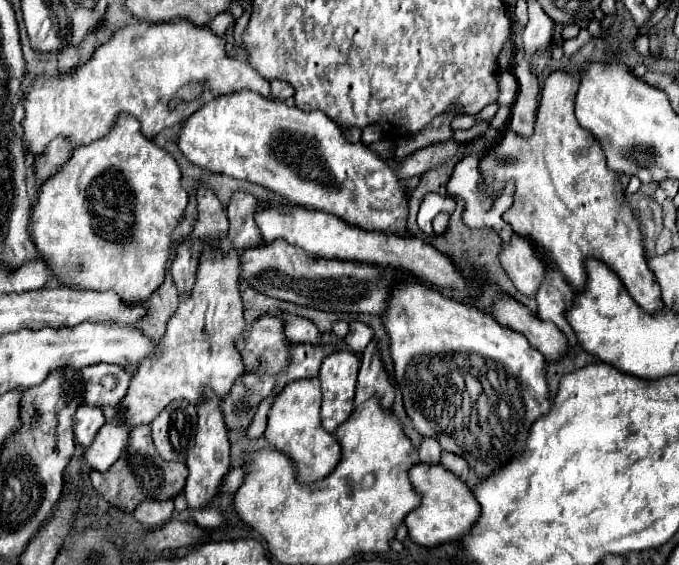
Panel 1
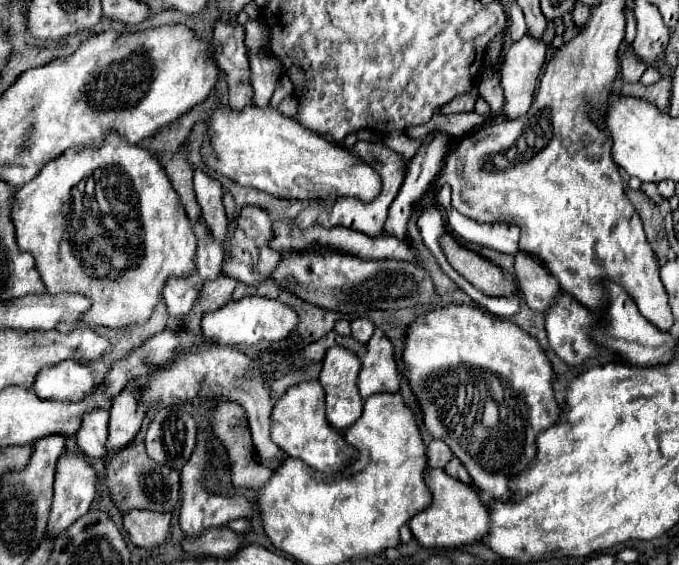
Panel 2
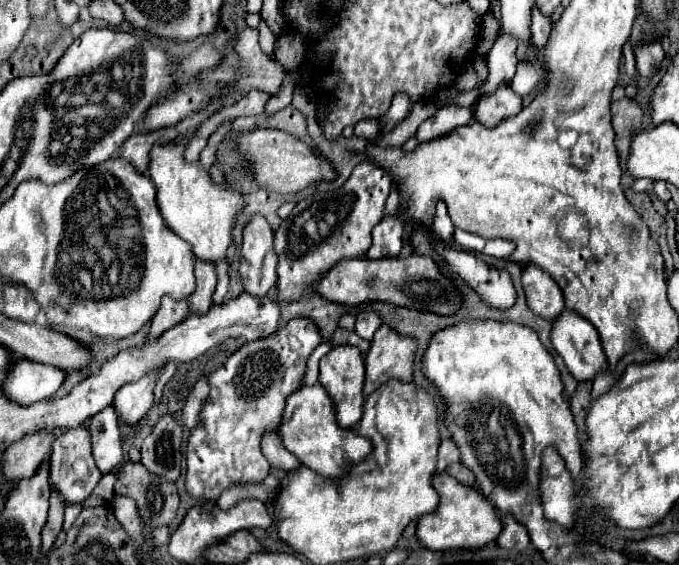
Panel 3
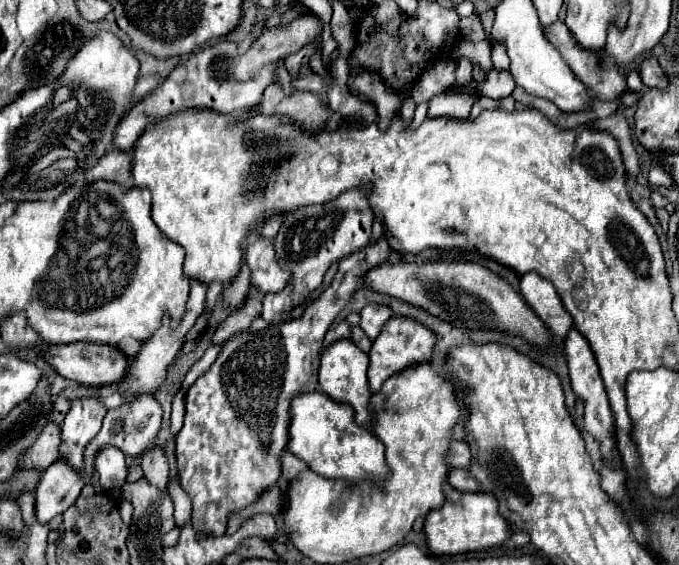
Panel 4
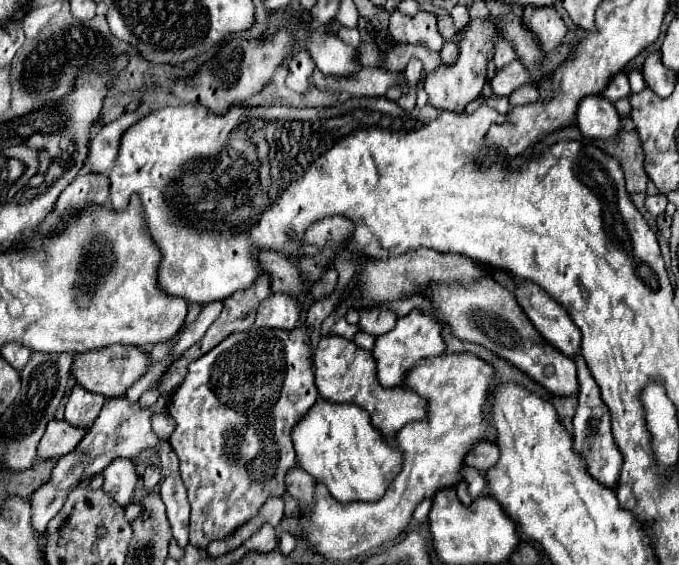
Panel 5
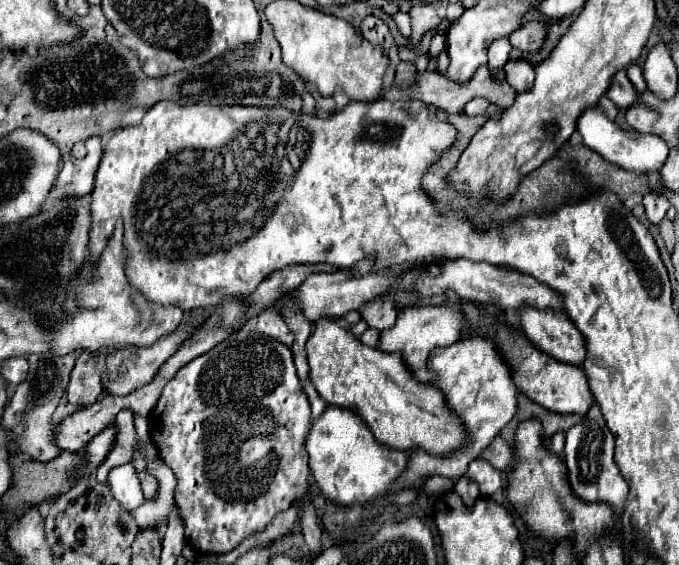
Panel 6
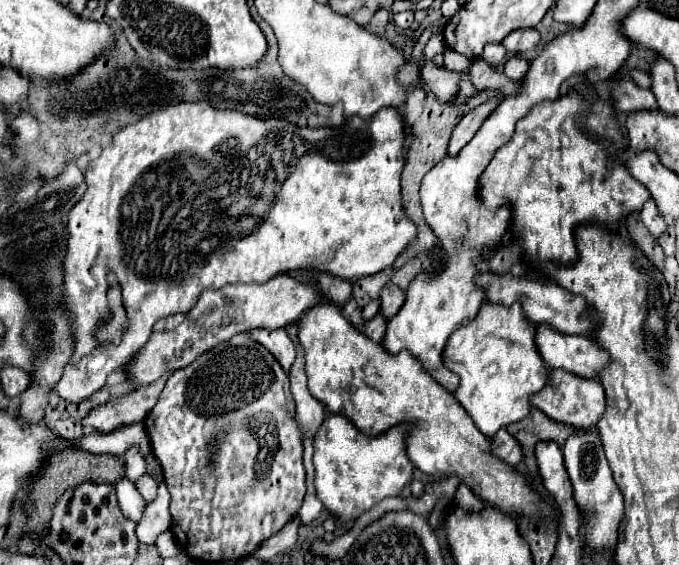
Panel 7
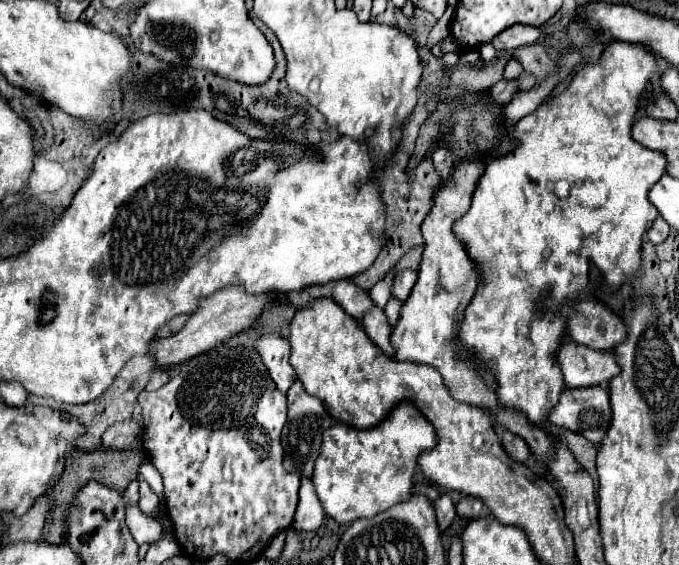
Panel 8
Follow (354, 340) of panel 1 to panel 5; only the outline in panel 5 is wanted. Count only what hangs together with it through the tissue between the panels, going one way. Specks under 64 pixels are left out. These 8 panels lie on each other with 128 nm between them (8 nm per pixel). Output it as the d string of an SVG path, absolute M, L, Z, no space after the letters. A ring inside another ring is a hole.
M378 306L378 310L362 310L362 314L360 314L362 330L368 334L374 334L374 336L390 332L396 326L396 320L398 320L398 316L392 310L388 310L386 306Z

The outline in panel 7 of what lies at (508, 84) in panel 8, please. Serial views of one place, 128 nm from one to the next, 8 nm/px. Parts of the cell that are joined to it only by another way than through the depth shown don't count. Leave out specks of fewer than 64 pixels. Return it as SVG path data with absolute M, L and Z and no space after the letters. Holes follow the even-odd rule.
M490 98L486 100L484 104L480 104L478 108L474 108L472 112L468 112L452 130L452 136L450 136L450 144L448 144L448 154L456 156L468 142L470 138L476 134L476 130L480 128L480 124L492 114L492 110L498 106L500 98Z

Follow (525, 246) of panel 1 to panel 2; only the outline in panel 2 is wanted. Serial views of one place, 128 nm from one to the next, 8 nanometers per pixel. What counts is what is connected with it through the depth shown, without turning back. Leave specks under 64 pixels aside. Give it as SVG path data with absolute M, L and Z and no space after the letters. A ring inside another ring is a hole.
M522 252L516 254L514 270L516 270L516 280L520 284L520 290L526 298L526 304L532 310L544 314L556 302L554 298L558 298L560 294L560 286L554 280L554 276L542 266L542 262Z

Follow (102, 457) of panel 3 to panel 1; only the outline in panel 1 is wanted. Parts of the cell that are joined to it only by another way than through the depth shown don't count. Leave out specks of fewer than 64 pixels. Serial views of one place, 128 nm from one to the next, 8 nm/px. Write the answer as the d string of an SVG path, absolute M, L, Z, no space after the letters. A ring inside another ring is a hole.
M86 404L78 406L74 414L74 434L76 434L78 444L82 448L88 448L94 442L98 430L104 426L104 422L106 422L106 416L102 408L86 406Z

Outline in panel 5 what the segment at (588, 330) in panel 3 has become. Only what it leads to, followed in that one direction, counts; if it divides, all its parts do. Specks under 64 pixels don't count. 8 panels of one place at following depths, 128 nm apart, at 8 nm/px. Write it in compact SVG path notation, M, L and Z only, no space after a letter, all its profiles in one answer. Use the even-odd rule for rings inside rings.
M580 354L576 356L576 364L578 364L580 392L578 392L578 410L572 418L572 424L574 424L574 452L586 462L586 470L596 482L600 482L602 486L614 490L616 484L618 484L618 478L620 478L622 454L616 448L616 442L614 442L612 432L610 432L610 412L608 412L608 406L602 402L600 390L598 390L594 378L590 376L590 370L582 362Z

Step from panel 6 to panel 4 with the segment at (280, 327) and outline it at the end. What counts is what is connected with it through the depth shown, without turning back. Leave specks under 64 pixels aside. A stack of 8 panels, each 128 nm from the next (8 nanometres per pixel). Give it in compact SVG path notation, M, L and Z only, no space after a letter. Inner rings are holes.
M358 190L340 194L334 202L306 206L298 210L298 214L286 216L274 238L274 248L278 264L290 270L292 278L288 280L282 292L264 296L264 310L260 318L270 324L284 320L294 306L302 304L304 298L322 284L324 274L336 260L342 260L368 244L370 230L372 230L372 214L370 208L366 206L366 196L358 194Z

